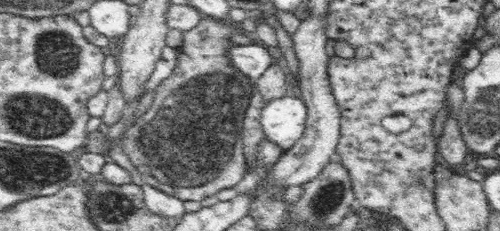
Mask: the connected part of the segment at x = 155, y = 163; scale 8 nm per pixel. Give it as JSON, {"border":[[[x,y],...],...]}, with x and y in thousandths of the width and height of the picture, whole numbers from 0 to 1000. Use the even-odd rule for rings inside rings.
{"border":[[[404,69],[398,108],[392,121],[380,126],[380,134],[364,139],[366,177],[364,195],[354,203],[354,255],[344,316],[322,351],[322,364],[312,377],[306,437],[300,437],[300,472],[292,472],[292,489],[278,515],[272,515],[264,541],[256,541],[250,567],[250,593],[242,619],[244,645],[252,671],[262,688],[264,706],[278,732],[286,792],[294,792],[320,827],[328,827],[336,844],[356,853],[364,870],[404,870],[420,844],[436,835],[440,818],[456,818],[456,810],[470,814],[474,792],[484,784],[484,762],[492,740],[492,628],[480,619],[486,511],[490,506],[492,455],[496,429],[504,403],[504,359],[508,342],[488,325],[468,277],[460,268],[460,212],[468,212],[472,186],[462,177],[462,165],[480,130],[480,113],[472,108],[458,87],[458,100],[450,100],[448,87],[436,87]]]}

